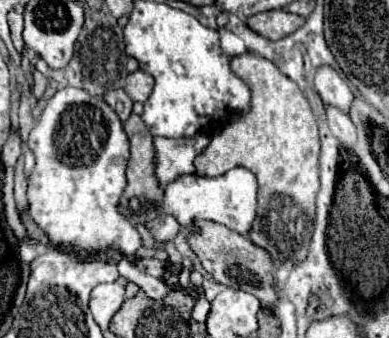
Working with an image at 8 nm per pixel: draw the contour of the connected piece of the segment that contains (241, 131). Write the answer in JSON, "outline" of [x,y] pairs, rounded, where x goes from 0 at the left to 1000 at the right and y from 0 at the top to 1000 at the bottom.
{"outline":[[[620,160],[594,172],[594,207],[645,260],[645,331],[635,343],[594,355],[558,391],[537,432],[512,467],[501,467],[501,497],[512,521],[568,521],[604,491],[625,491],[661,521],[666,580],[661,580],[661,645],[640,680],[640,710],[656,728],[686,740],[707,781],[733,781],[753,769],[758,781],[779,775],[794,746],[799,698],[810,680],[810,580],[820,568],[820,385],[815,355],[789,308],[789,290],[774,278],[769,254],[722,219],[702,183],[661,160]]]}

